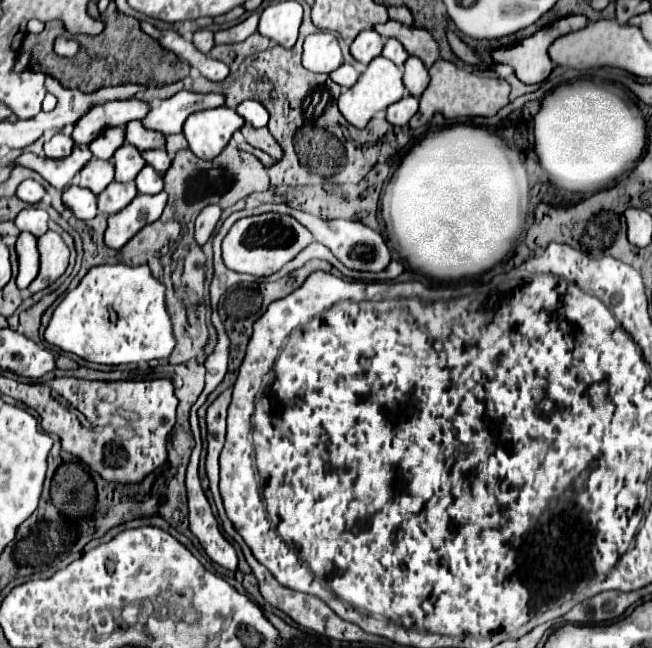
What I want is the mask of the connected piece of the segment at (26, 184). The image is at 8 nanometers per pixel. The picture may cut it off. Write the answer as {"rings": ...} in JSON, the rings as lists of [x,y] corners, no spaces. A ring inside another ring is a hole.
{"rings":[[[33,179],[23,181],[23,183],[19,185],[19,189],[17,189],[17,197],[19,197],[21,201],[29,203],[29,205],[39,203],[43,195],[45,195],[45,189],[43,189],[37,181],[33,181]]]}

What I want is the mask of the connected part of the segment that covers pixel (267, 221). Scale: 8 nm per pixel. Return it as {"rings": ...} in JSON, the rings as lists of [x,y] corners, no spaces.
{"rings":[[[263,213],[239,219],[223,239],[221,249],[223,249],[223,261],[229,269],[237,273],[267,277],[279,271],[293,257],[297,257],[309,243],[313,243],[311,231],[305,229],[295,217],[281,213]]]}

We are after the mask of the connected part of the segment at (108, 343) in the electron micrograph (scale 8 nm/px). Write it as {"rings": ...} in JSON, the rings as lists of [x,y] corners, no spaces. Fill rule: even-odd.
{"rings":[[[97,265],[55,309],[45,341],[91,363],[127,365],[169,359],[177,339],[165,303],[165,285],[147,265]]]}

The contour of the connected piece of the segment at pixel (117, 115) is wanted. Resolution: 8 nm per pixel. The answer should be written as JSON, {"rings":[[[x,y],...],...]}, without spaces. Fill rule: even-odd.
{"rings":[[[109,101],[105,105],[95,105],[87,111],[73,129],[73,141],[79,147],[89,145],[107,127],[125,127],[133,119],[147,115],[149,105],[143,101]]]}

